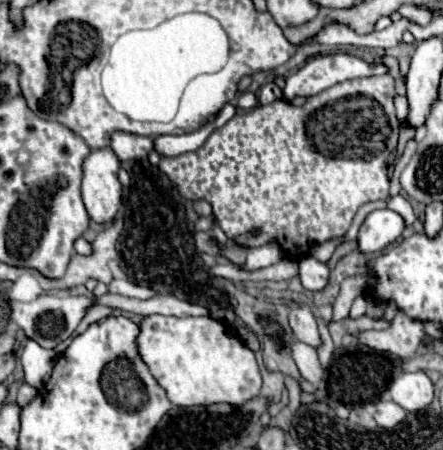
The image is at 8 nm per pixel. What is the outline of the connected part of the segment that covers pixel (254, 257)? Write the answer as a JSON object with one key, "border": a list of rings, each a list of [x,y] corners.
{"border":[[[265,244],[265,246],[259,246],[259,248],[249,248],[243,270],[253,272],[253,270],[275,264],[281,258],[283,258],[283,252],[281,252],[281,248],[277,244]]]}

